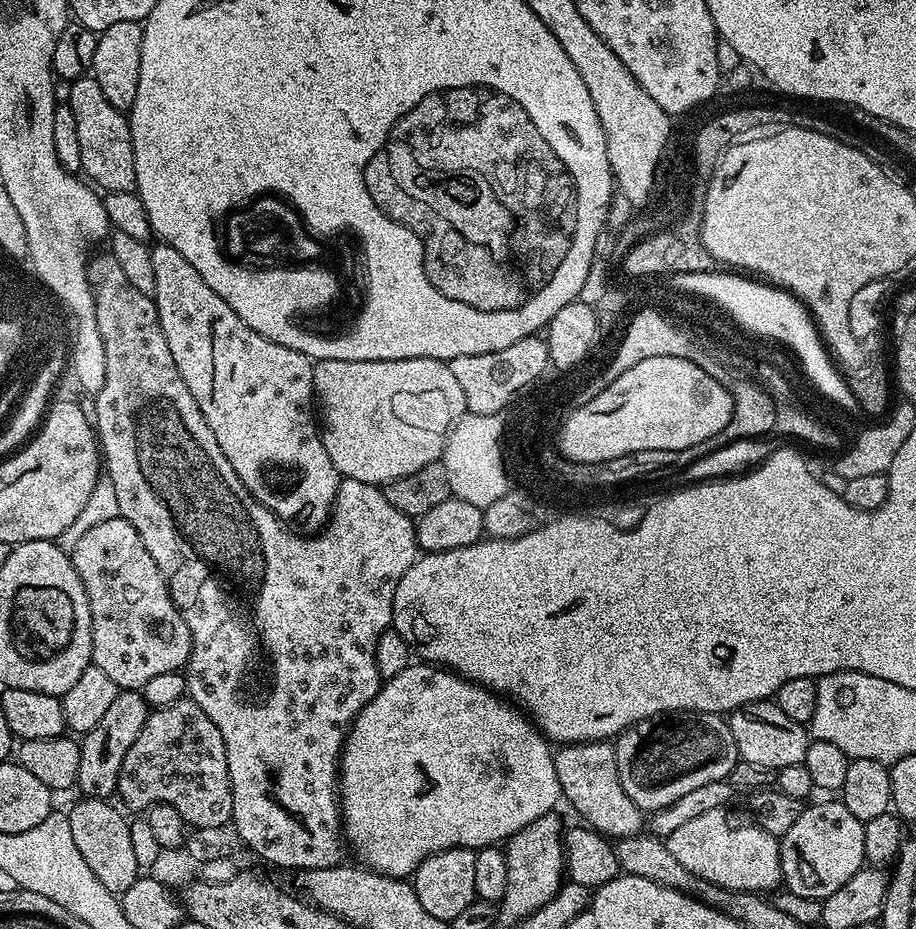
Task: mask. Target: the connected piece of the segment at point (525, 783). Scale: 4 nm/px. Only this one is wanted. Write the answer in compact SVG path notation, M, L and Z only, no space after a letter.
M413 662L413 663L411 663L411 664L409 664L409 665L408 665L408 668L407 668L407 669L406 669L406 670L402 670L402 674L394 674L394 678L390 678L390 679L389 679L389 680L386 680L386 681L383 681L383 683L381 683L381 685L380 685L380 689L379 689L379 690L378 690L378 691L377 691L377 692L376 692L376 693L375 693L375 694L374 694L374 698L370 698L370 702L366 702L366 706L365 706L365 707L364 707L364 709L362 709L362 711L361 711L361 712L359 712L359 713L358 713L358 714L357 714L357 715L356 715L356 718L355 718L355 720L353 720L353 721L352 721L352 727L351 727L351 728L349 728L349 729L348 729L348 737L346 737L346 739L345 739L345 740L344 740L344 749L342 749L342 751L340 751L340 771L339 771L339 773L338 773L338 799L339 799L339 802L340 802L340 810L341 810L341 813L342 813L342 832L343 832L343 835L344 835L344 836L345 836L345 837L346 837L346 840L347 840L347 843L348 843L348 844L349 844L349 845L350 845L350 852L351 852L351 855L352 855L352 852L353 852L353 854L354 854L354 855L356 855L356 856L357 856L357 858L358 858L358 859L360 859L360 860L357 860L357 861L359 861L359 863L360 863L360 864L361 864L361 865L363 865L363 867L365 867L365 868L367 868L367 869L369 869L369 870L371 870L371 871L373 871L373 872L380 872L380 873L381 873L381 875L383 875L383 876L395 876L395 877L397 877L397 878L408 878L408 877L411 877L411 876L412 876L412 875L413 875L413 873L415 873L415 870L416 870L416 867L418 867L418 865L420 865L420 863L422 863L422 862L423 862L423 861L424 861L424 860L425 860L425 859L426 859L426 858L430 858L430 857L431 857L431 856L432 856L432 855L433 855L433 854L435 854L435 852L441 852L441 851L442 851L442 850L450 850L450 849L451 849L451 848L471 848L471 849L473 849L473 850L479 850L479 849L481 849L481 848L491 848L491 847L493 847L493 846L500 846L500 845L503 845L503 844L504 844L504 843L505 843L505 842L506 842L506 841L507 841L507 840L509 840L509 839L510 839L510 837L511 837L511 836L513 836L513 835L514 835L514 834L518 834L518 830L522 830L522 829L523 829L523 828L525 828L525 827L526 827L526 826L530 826L530 822L534 822L534 818L542 818L542 817L543 817L543 816L544 816L544 815L546 815L546 814L547 814L547 813L548 813L548 812L551 812L551 811L553 811L553 809L555 809L555 808L556 808L556 807L557 807L557 806L556 806L556 805L555 805L555 804L556 804L556 803L558 803L558 802L559 802L559 803L561 803L561 800L562 800L562 797L561 797L561 795L560 795L560 787L559 787L559 786L558 786L558 774L554 774L554 758L553 758L553 757L552 757L552 753L553 753L553 749L552 749L552 748L551 748L551 747L550 747L550 744L549 744L549 741L548 741L548 740L547 740L547 739L545 739L545 737L544 737L544 736L543 736L543 735L541 735L541 733L540 733L540 732L539 732L539 731L538 731L538 729L537 729L537 727L536 727L536 725L535 725L535 724L533 724L533 723L532 723L532 721L531 721L531 719L529 719L529 717L528 717L528 716L527 716L527 715L525 715L525 713L524 713L524 712L523 712L523 711L521 711L521 709L520 709L520 708L519 708L519 707L517 707L517 705L516 705L516 704L515 704L515 703L512 703L512 702L509 702L509 701L508 701L508 700L507 700L507 699L504 699L504 698L501 698L501 697L500 697L500 696L499 696L499 695L497 695L497 693L495 693L495 692L493 692L493 691L491 691L491 690L489 690L489 689L487 689L487 688L482 688L482 687L480 687L480 685L478 685L478 684L474 684L474 683L471 683L471 682L469 682L469 681L467 681L467 680L465 680L465 679L464 679L464 677L462 677L462 676L457 676L457 675L456 675L456 673L455 673L455 672L453 672L453 671L451 671L451 670L449 670L449 669L447 669L447 668L441 668L441 667L439 667L439 666L437 666L437 665L434 665L434 664L429 664L429 663L427 663L427 662Z

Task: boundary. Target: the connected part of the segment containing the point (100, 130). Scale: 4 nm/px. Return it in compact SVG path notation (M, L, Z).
M91 74L71 81L69 88L72 89L66 96L66 103L74 114L74 122L78 122L78 146L82 150L80 172L105 193L136 192L134 146L129 117L121 109L110 106L106 94L102 94L102 86L98 86Z

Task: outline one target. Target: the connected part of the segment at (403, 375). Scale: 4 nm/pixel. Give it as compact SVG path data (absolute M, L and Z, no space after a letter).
M410 358L409 360L318 360L312 369L312 386L314 400L318 405L318 424L322 429L326 454L330 454L330 462L340 471L341 477L346 480L357 480L383 486L394 482L398 478L406 478L408 474L414 474L422 470L422 466L430 466L437 463L442 457L445 442L451 427L467 411L463 391L455 380L448 364L443 360L430 358Z

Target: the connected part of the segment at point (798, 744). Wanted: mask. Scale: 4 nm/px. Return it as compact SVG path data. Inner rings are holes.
M771 699L735 708L727 717L727 721L730 734L734 734L734 746L738 746L741 760L777 770L804 762L810 743L809 729L794 722L794 718L787 714L782 714L782 710Z

